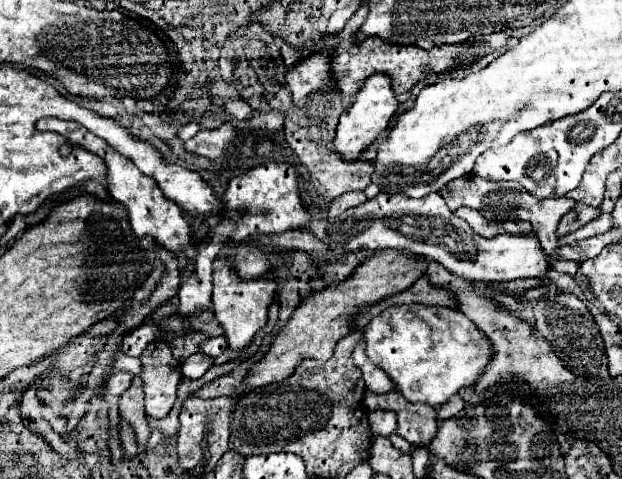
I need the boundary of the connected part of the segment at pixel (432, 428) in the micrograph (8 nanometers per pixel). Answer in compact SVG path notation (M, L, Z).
M366 393L364 405L368 411L372 409L392 409L398 415L398 429L396 433L410 441L412 445L428 445L436 431L436 411L432 407L426 407L424 403L410 403L402 399L398 393Z

